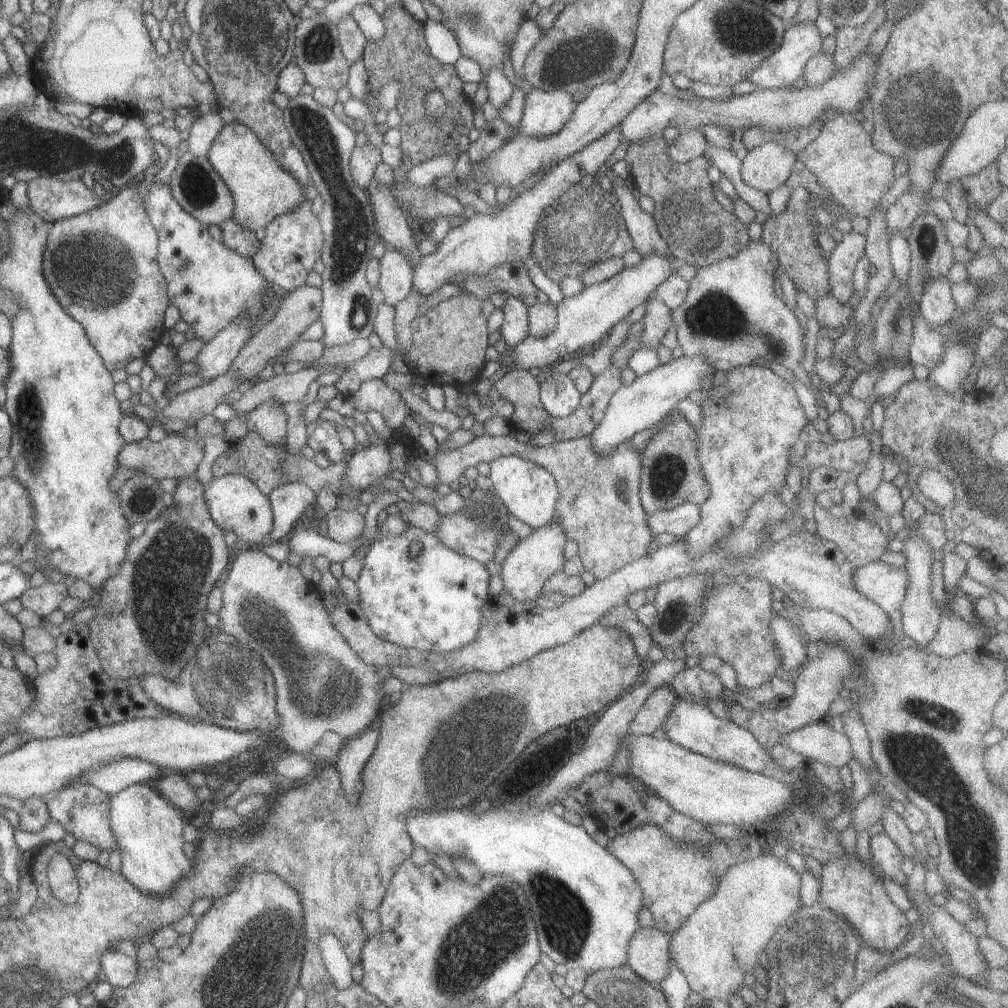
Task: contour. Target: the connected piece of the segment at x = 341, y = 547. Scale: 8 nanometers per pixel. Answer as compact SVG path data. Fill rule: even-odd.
M296 526L287 536L287 546L291 554L302 559L323 556L329 563L342 563L361 546L361 542L365 540L361 540L359 536L349 542L336 543L306 526Z

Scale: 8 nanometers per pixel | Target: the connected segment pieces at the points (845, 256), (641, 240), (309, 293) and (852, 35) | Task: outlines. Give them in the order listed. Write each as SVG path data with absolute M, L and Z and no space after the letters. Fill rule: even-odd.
M849 231L842 234L841 240L825 257L828 294L841 304L847 303L853 292L851 275L857 260L864 256L864 244L864 235Z
M615 178L611 182L611 194L620 206L620 215L631 238L633 249L641 256L647 254L661 254L670 256L668 244L655 229L653 217L639 208L638 200L631 194L629 181Z
M307 284L285 293L271 320L243 344L238 350L237 356L231 361L228 371L233 372L233 376L239 382L250 380L259 375L265 364L272 362L282 350L287 349L301 338L308 329L317 324L321 303L322 292L320 288Z
M879 4L863 24L854 27L842 26L834 30L832 58L836 72L849 66L861 52L865 52L871 35L885 19L884 5Z

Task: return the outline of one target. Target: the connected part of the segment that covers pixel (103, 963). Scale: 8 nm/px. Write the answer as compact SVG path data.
M111 949L99 958L99 972L105 975L105 980L113 988L128 985L135 978L136 966L133 958Z

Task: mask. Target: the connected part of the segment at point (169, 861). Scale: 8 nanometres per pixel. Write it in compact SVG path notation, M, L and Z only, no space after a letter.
M137 783L109 795L109 830L117 842L120 856L119 874L147 896L168 895L173 884L185 876L192 861L185 856L181 836L180 811L170 805L151 785Z

